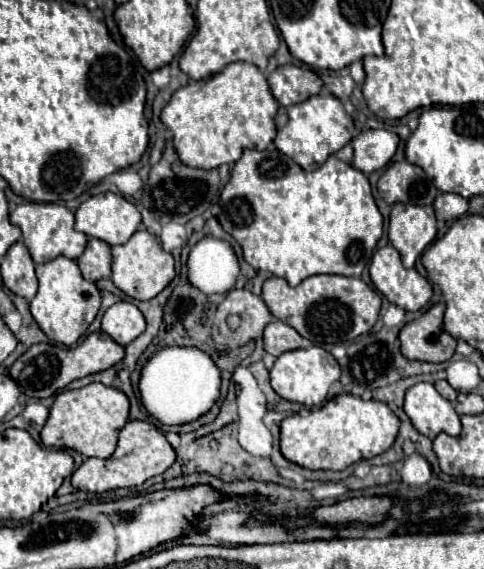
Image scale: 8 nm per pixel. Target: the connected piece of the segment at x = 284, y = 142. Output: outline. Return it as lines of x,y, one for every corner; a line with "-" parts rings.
317,94
295,106
281,108
275,120
279,126
275,146
285,156
295,160
303,170
319,168
331,154
343,148
355,134
353,118
345,112
341,100
335,98
333,94

